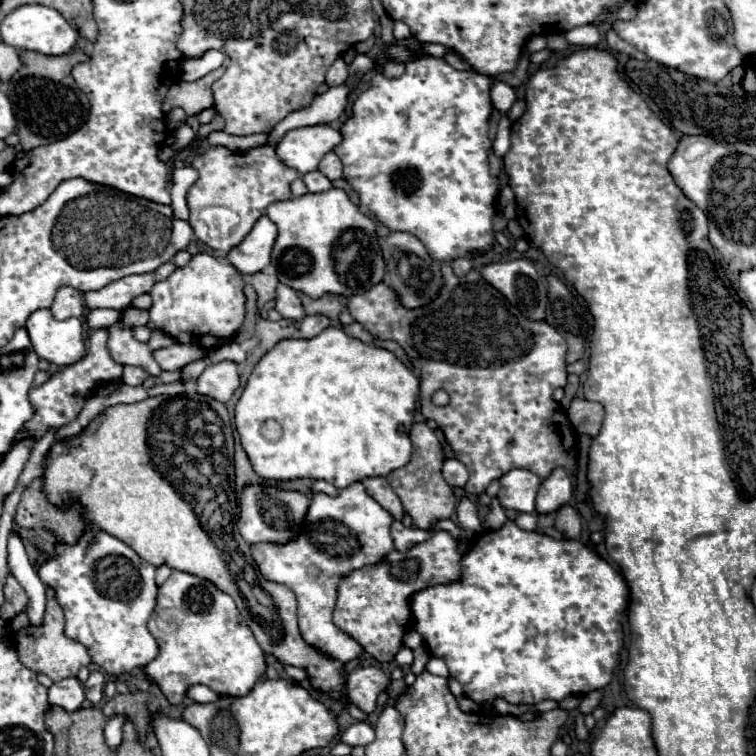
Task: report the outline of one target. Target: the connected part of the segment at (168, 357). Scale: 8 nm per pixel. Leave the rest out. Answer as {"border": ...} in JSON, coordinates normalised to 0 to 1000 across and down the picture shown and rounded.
{"border":[[[229,454],[226,459],[210,462],[202,470],[216,491],[239,491],[245,483],[274,472],[274,467],[266,459],[245,456],[245,454]]]}

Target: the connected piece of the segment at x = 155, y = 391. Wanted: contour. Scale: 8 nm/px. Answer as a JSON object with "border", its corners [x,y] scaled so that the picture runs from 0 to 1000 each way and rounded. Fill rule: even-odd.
{"border":[[[226,507],[226,509],[202,509],[197,515],[197,525],[208,525],[208,522],[239,522],[245,517],[245,509],[237,507]]]}

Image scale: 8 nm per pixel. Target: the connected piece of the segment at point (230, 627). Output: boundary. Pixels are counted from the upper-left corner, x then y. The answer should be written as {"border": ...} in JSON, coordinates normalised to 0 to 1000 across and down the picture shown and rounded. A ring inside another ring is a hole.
{"border":[[[229,755],[226,763],[210,776],[208,803],[197,821],[197,835],[210,853],[210,866],[205,874],[194,880],[192,890],[218,917],[218,922],[231,933],[237,930],[237,922],[245,922],[245,911],[261,903],[279,909],[290,919],[321,922],[332,917],[335,906],[353,885],[351,864],[337,848],[327,824],[321,821],[316,806],[311,803],[311,795],[295,782],[287,782],[284,774],[279,774],[276,769],[242,758],[242,755]]]}

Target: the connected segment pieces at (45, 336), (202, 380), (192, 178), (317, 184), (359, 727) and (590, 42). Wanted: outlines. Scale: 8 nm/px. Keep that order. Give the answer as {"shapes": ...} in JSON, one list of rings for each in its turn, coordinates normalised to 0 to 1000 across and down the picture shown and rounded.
{"shapes":[[[[65,409],[44,411],[33,427],[41,456],[54,475],[73,483],[97,483],[112,470],[110,427],[104,422],[70,422]]],[[[306,478],[282,480],[279,485],[274,485],[269,491],[269,496],[263,496],[258,509],[266,522],[300,533],[306,528],[308,517],[316,512],[313,480],[306,480]]],[[[239,221],[229,226],[229,239],[226,239],[226,276],[231,279],[231,290],[247,290],[250,276],[245,266],[247,250],[261,239],[261,226],[255,221]]],[[[411,226],[411,229],[401,231],[401,237],[403,237],[406,250],[409,250],[411,255],[419,255],[419,253],[435,253],[435,250],[440,247],[440,242],[438,242],[427,229],[422,229],[422,226]]],[[[475,954],[475,956],[467,956],[462,964],[456,964],[451,970],[451,980],[459,983],[462,988],[470,988],[470,985],[488,985],[491,980],[496,978],[496,967],[483,956],[483,954]]],[[[771,33],[771,36],[761,36],[750,44],[745,44],[745,49],[755,57],[755,60],[766,60],[766,62],[790,62],[795,46],[790,41],[787,33]]]]}

